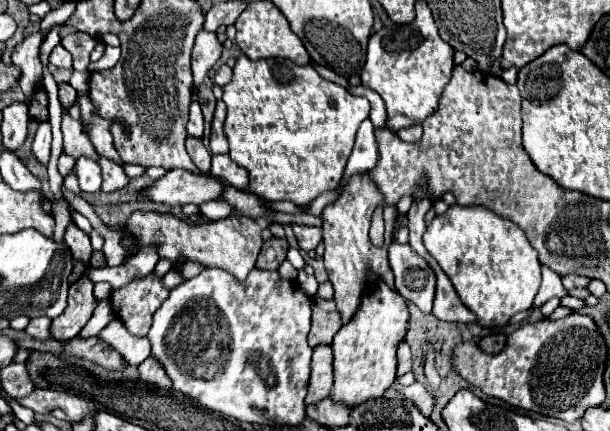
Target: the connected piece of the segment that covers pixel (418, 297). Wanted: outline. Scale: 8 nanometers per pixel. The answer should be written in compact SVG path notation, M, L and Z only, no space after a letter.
M392 242L388 248L390 268L394 272L396 290L424 314L432 312L432 300L436 292L436 274L430 264L416 254L410 244Z

